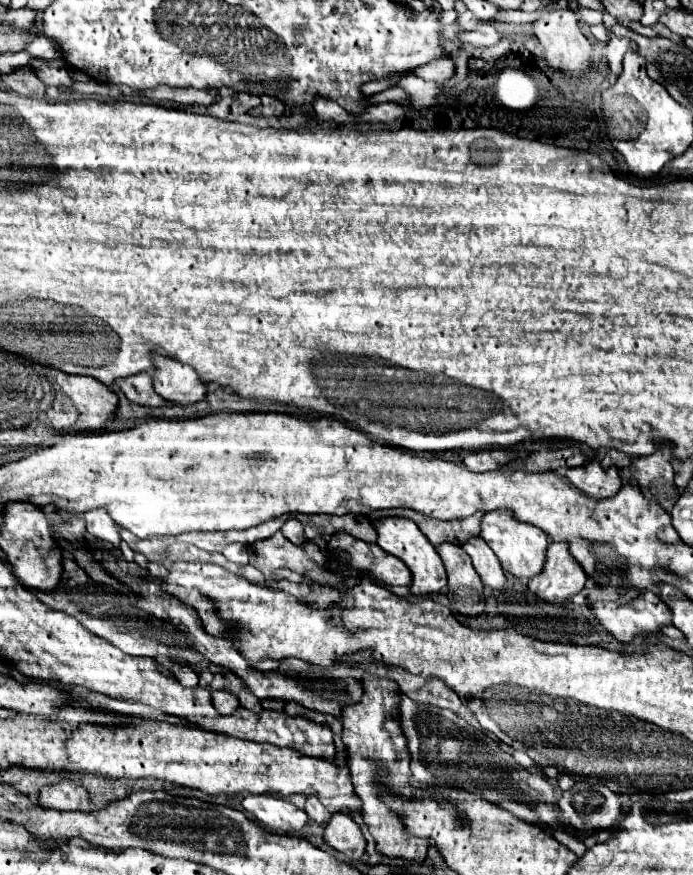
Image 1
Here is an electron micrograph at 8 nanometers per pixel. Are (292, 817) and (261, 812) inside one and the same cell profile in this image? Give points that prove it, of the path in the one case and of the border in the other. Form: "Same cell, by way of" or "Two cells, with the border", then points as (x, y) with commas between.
Same cell, by way of (276, 811), (263, 815)

